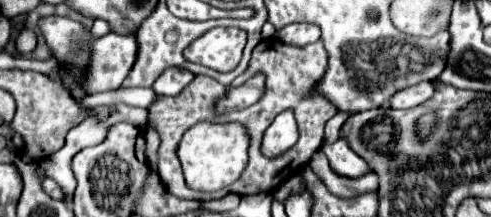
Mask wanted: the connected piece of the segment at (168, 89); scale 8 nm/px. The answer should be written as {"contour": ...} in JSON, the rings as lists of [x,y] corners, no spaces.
{"contour":[[[171,67],[165,69],[161,77],[157,77],[153,91],[159,95],[177,95],[183,91],[183,87],[187,87],[191,83],[195,75],[183,67]]]}

